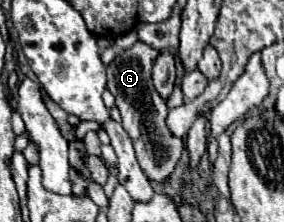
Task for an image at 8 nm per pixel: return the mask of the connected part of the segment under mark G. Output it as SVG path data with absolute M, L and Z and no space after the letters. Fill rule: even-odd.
M142 41L120 53L108 65L108 89L116 99L116 107L120 109L122 127L132 139L140 169L146 173L146 177L150 177L150 181L164 183L184 151L184 141L166 129L166 113L154 113L154 85L150 75L154 57L156 51Z

